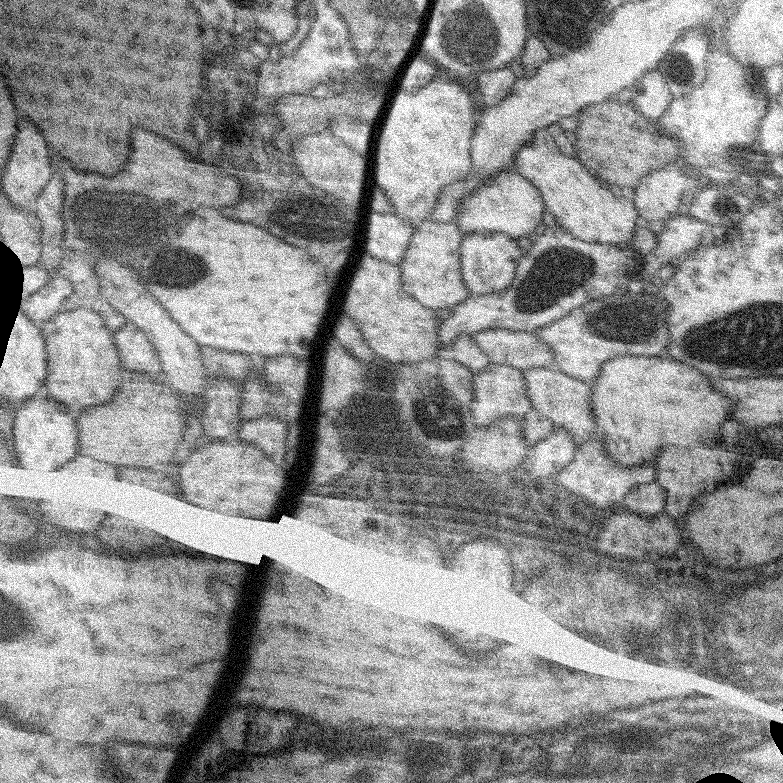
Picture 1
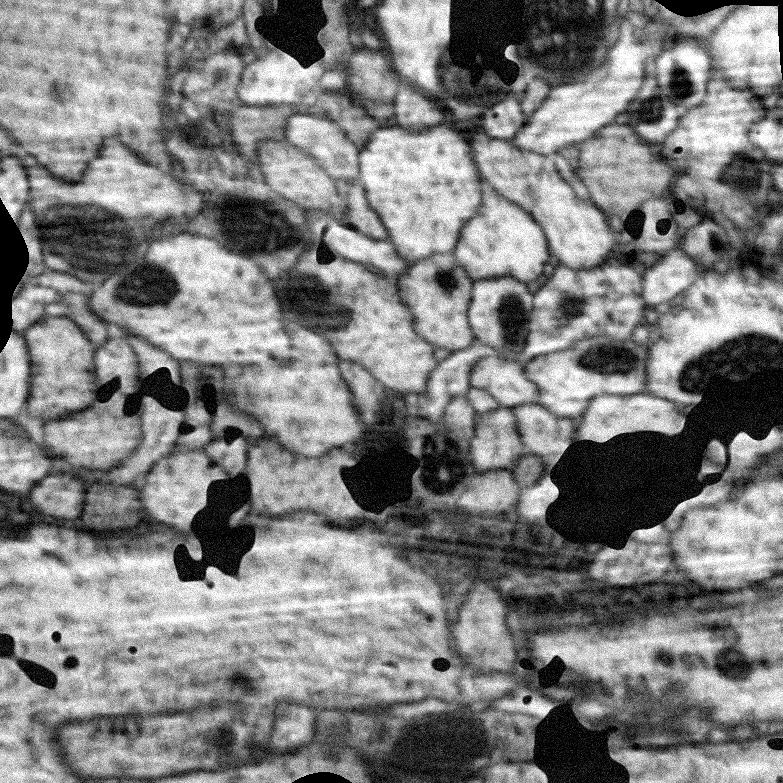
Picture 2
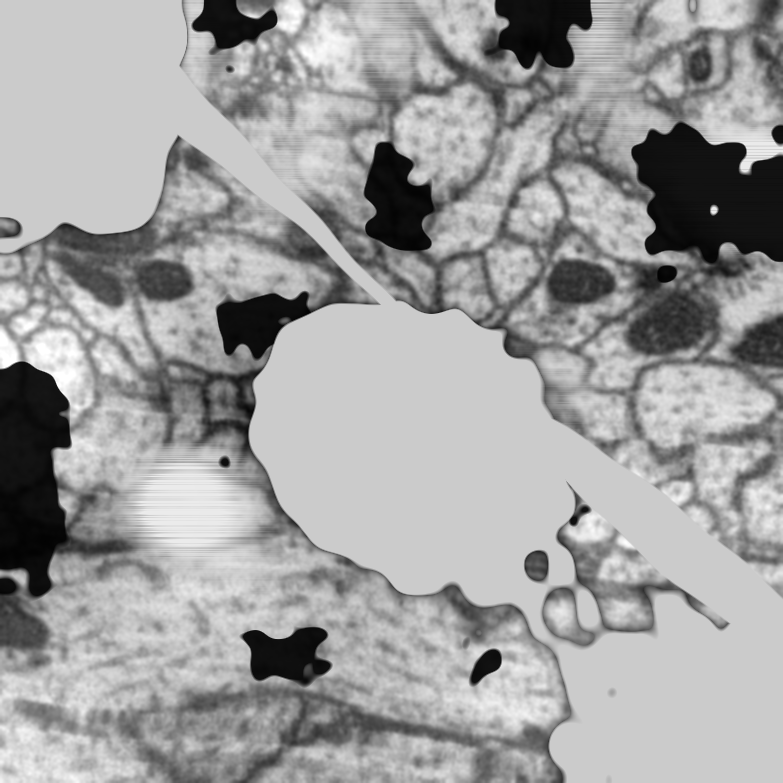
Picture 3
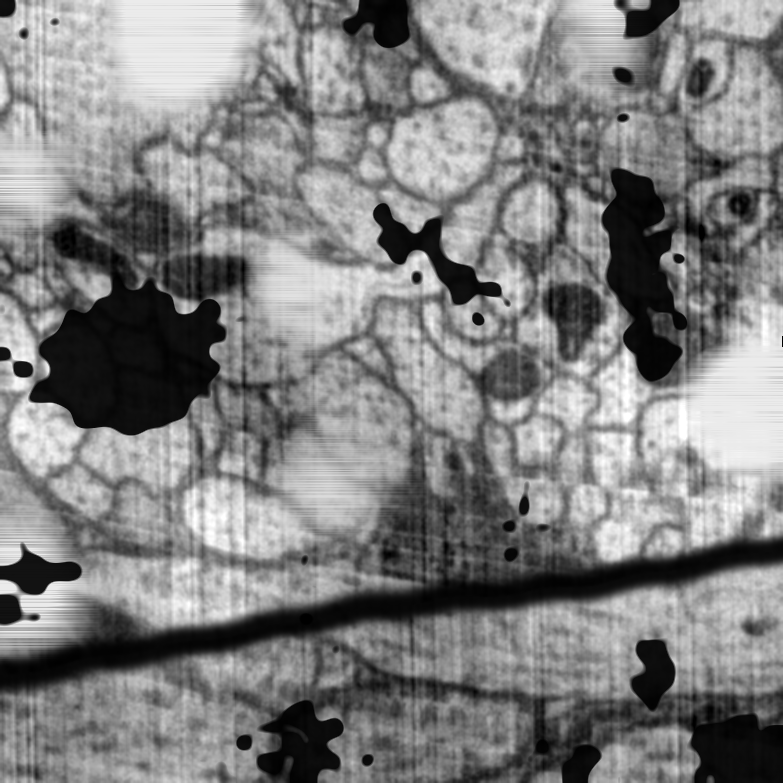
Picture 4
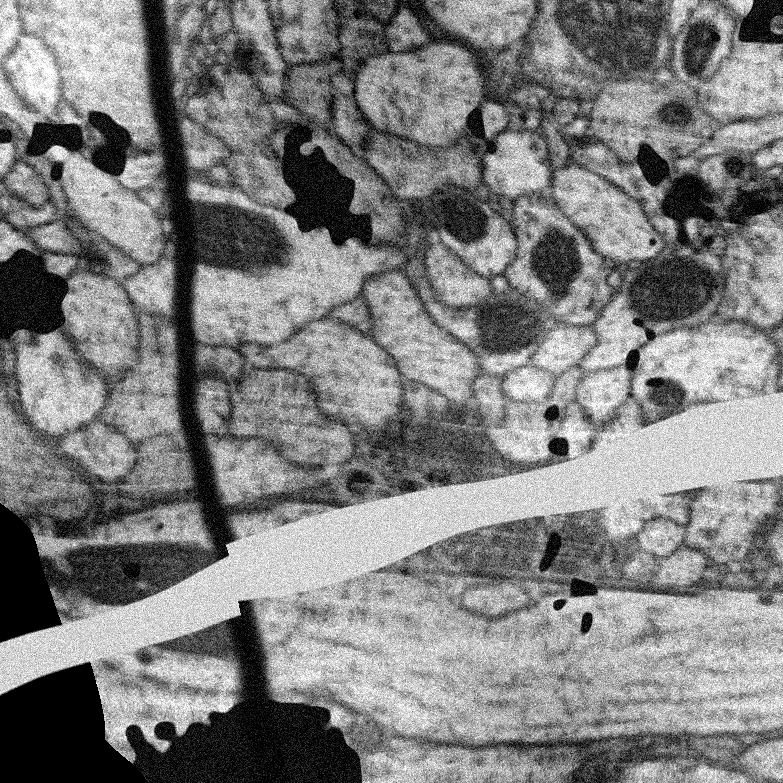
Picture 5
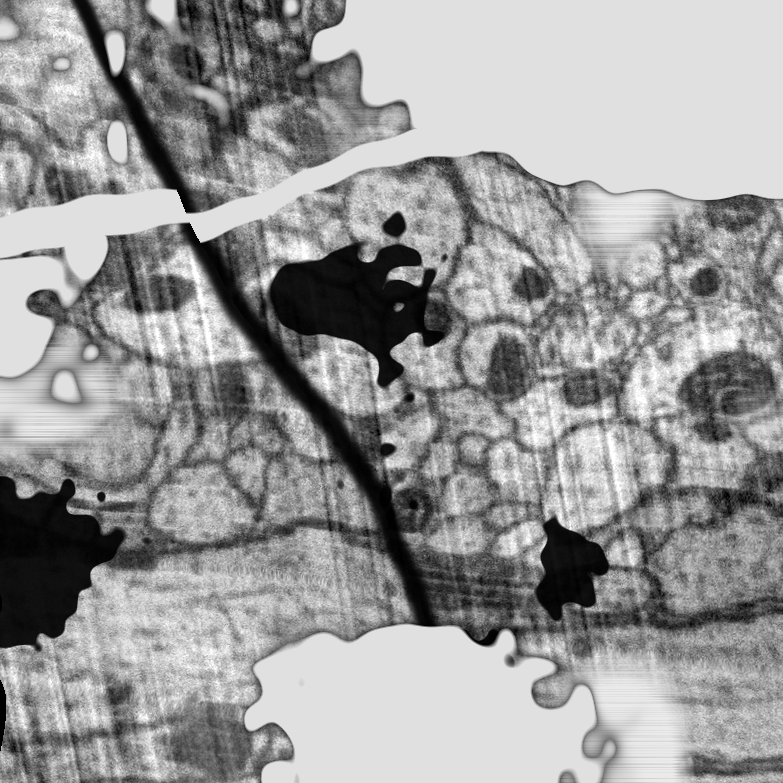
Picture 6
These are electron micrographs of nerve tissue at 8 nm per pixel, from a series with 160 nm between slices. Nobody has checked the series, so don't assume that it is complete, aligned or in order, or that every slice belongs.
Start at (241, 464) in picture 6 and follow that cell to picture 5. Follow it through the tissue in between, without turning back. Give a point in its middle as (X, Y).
(208, 403)

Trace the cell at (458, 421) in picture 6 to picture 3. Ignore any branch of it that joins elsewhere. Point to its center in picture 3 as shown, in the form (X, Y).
(556, 367)

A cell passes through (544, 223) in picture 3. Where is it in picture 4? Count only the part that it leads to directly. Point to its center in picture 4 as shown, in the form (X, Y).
(535, 213)

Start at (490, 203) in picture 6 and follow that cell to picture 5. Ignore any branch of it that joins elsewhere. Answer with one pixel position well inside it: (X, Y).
(617, 222)

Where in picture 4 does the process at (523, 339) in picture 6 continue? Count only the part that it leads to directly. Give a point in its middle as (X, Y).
(509, 285)

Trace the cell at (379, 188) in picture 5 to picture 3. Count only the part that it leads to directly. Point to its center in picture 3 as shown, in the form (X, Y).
(326, 164)

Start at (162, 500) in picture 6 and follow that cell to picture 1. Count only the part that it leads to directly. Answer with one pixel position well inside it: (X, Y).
(231, 480)

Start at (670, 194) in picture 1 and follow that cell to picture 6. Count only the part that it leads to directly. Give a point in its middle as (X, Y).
(646, 262)

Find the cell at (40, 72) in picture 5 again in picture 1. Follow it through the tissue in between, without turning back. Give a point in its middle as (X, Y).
(30, 168)

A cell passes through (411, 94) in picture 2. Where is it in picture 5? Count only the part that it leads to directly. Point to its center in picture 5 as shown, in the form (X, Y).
(406, 34)

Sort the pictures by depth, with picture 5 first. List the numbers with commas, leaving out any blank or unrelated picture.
5, 4, 3, 1, 2, 6

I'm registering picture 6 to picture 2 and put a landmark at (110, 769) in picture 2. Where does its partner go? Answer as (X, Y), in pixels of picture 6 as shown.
(120, 776)

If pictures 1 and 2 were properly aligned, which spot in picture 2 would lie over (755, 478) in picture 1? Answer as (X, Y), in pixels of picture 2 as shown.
(755, 496)

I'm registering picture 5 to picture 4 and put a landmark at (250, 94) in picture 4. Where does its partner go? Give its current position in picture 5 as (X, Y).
(207, 49)

